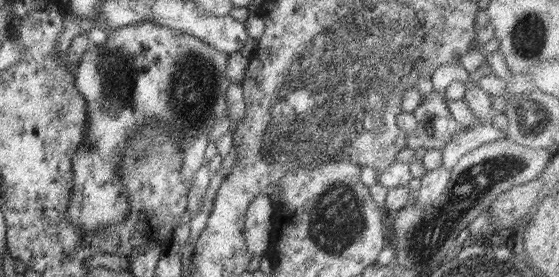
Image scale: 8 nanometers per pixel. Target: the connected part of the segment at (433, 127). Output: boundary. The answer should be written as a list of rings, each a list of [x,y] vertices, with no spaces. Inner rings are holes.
[[[432,92],[421,101],[414,111],[418,121],[417,128],[407,134],[406,147],[417,150],[419,147],[443,149],[448,141],[463,129],[463,126],[451,117],[443,95]]]

